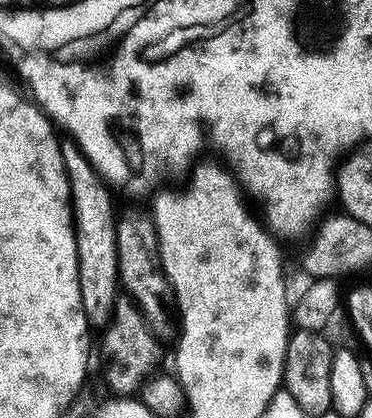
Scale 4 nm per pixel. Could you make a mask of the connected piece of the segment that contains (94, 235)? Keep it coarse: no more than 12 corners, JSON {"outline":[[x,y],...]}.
{"outline":[[72,139],[61,141],[90,326],[119,296],[110,186]]}

